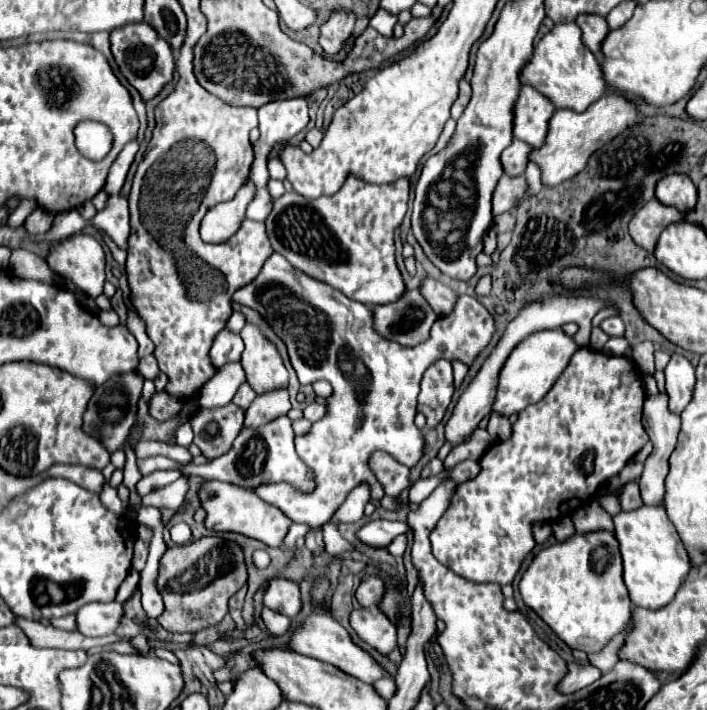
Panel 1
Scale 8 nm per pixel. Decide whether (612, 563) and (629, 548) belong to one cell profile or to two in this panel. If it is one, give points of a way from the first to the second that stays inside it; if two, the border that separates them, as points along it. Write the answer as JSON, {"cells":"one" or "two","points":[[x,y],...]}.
{"cells":"two","points":[[613,531],[615,539],[618,541],[619,551],[622,557],[624,584],[628,589],[630,600],[632,601],[633,607]]}

